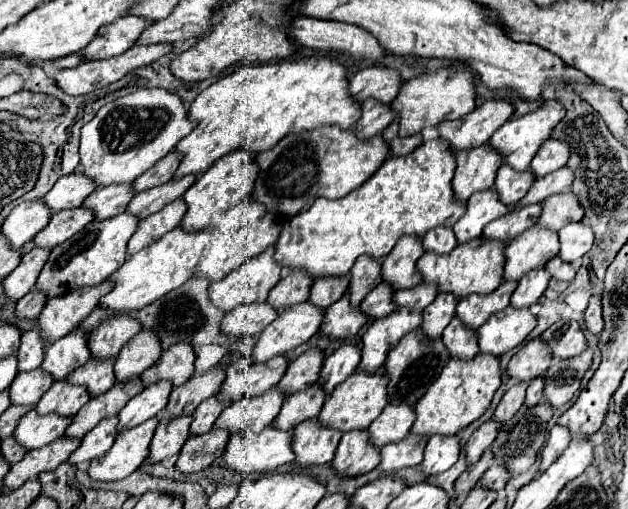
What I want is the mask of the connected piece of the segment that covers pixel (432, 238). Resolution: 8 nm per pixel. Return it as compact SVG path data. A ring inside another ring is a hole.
M433 228L433 232L427 232L423 236L421 246L425 252L435 252L443 256L443 254L449 254L457 246L457 242L451 228Z

